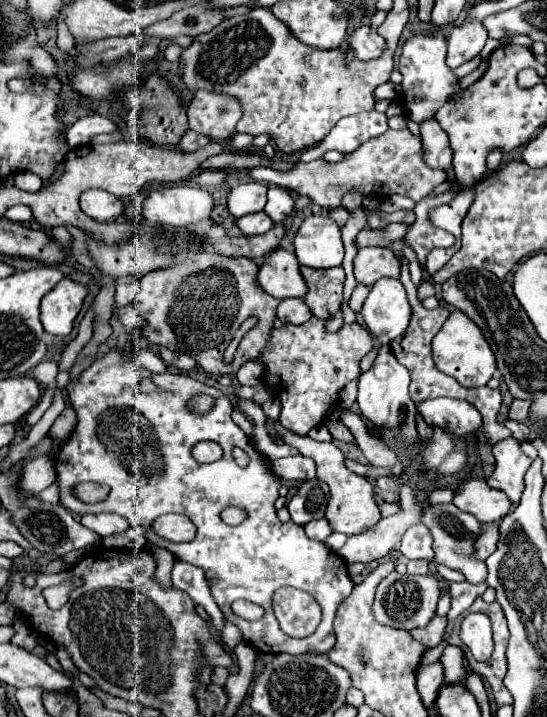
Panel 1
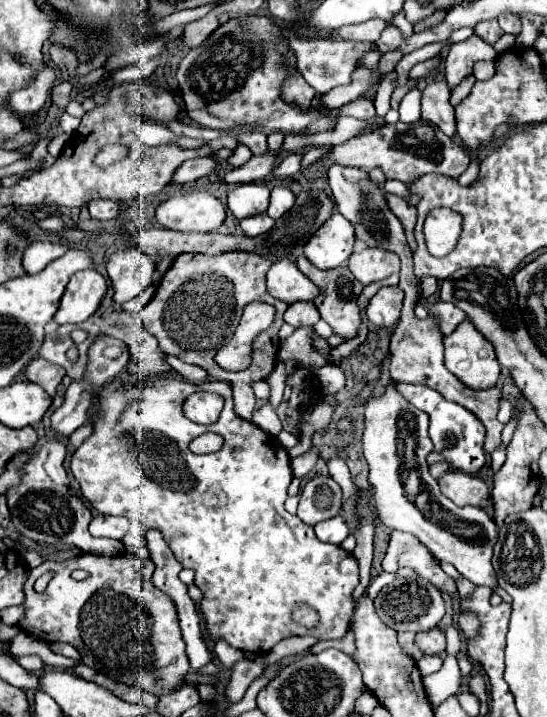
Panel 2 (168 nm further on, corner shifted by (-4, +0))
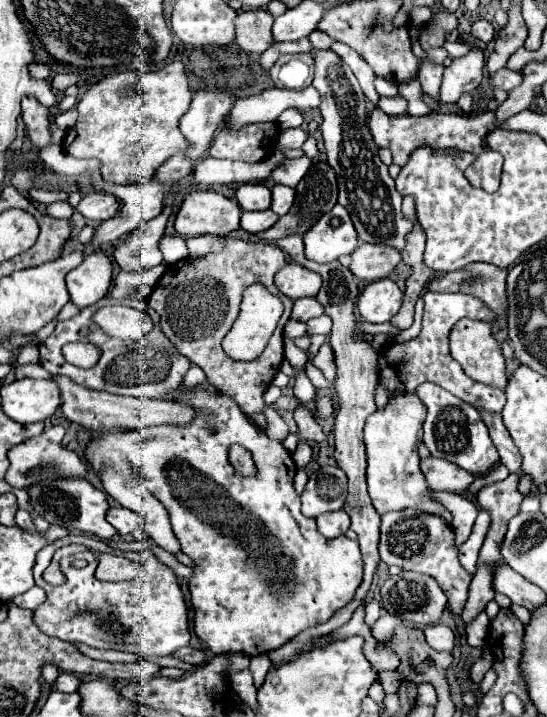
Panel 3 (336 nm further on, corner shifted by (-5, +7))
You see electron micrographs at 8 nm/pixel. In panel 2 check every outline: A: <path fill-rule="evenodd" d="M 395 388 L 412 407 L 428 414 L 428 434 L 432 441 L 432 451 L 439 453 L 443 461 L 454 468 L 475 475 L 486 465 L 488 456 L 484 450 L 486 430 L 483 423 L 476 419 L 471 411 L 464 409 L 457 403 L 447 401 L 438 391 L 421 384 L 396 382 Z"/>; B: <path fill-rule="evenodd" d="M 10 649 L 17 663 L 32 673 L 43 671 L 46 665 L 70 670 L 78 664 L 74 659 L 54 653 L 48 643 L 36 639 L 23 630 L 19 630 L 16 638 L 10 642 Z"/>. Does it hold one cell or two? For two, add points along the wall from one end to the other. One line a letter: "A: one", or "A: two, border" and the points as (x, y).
A: one
B: two, border (15, 657), (17, 655), (36, 655), (46, 664)

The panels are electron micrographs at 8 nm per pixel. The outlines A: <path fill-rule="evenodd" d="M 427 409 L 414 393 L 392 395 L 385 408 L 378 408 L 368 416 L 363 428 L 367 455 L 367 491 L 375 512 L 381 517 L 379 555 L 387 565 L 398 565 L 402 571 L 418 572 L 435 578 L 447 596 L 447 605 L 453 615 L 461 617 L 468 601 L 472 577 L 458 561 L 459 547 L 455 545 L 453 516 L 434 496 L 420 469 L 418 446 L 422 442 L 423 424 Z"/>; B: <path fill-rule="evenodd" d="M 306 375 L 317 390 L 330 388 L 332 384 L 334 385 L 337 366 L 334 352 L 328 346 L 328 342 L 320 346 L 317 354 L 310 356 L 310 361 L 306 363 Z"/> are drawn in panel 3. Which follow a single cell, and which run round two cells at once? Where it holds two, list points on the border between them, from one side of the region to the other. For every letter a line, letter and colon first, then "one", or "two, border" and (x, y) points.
A: two, border (381, 517), (387, 511), (411, 507), (417, 508), (424, 513), (437, 515), (451, 527)
B: two, border (310, 360), (321, 373), (330, 385)

